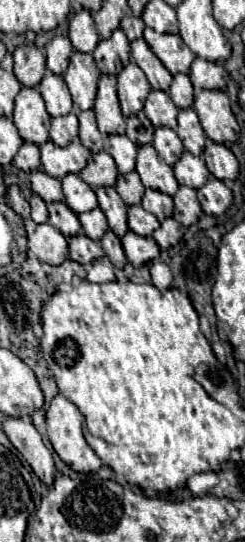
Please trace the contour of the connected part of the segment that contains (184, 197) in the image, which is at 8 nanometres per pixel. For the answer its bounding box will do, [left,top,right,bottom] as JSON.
[173,187,201,227]

